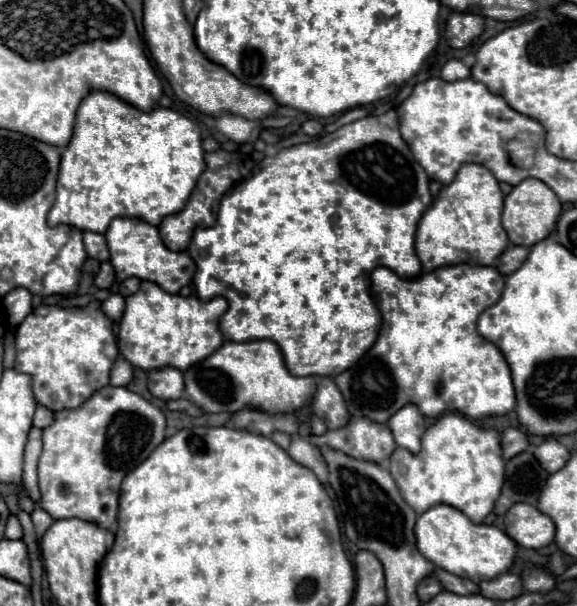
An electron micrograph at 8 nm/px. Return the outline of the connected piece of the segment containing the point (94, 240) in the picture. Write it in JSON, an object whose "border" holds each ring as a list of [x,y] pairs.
{"border":[[[86,230],[86,232],[84,232],[84,248],[86,248],[86,254],[88,254],[90,258],[96,258],[96,260],[100,260],[100,262],[104,262],[104,260],[110,258],[104,234]]]}

